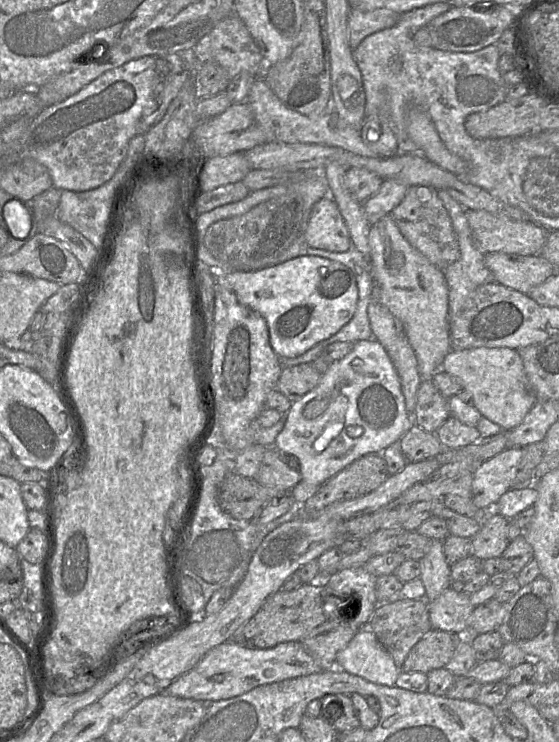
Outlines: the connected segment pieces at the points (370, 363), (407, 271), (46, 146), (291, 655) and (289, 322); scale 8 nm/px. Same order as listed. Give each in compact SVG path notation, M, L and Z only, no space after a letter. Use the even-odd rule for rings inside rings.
M361 340L353 343L352 349L344 358L331 362L328 370L322 374L318 385L314 389L306 393L299 400L292 402L284 418L285 425L278 434L274 446L281 453L297 457L300 462L302 481L317 486L323 485L330 478L360 457L367 454L380 454L389 446L398 444L401 437L413 426L412 414L407 410L399 375L385 348L377 340Z
M390 214L370 225L368 241L377 298L400 322L415 353L422 378L431 379L441 370L445 356L451 351L449 291L444 271L406 240Z
M154 56L131 60L107 71L64 101L44 108L31 120L20 137L20 160L32 158L44 165L50 173L53 187L59 190L84 192L106 183L125 158L130 140L138 134L138 124L142 117L150 115L159 107L156 60Z
M229 640L210 650L195 667L174 680L161 694L213 702L240 696L261 685L321 671L322 669L300 641L284 642L271 648L257 649Z
M304 255L283 263L247 272L216 272L216 283L231 289L240 303L259 313L267 322L269 342L280 359L301 355L339 331L354 315L358 288L353 271L327 258Z

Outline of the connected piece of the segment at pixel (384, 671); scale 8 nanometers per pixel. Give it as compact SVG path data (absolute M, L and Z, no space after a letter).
M367 627L355 634L335 659L335 667L383 686L395 686L400 668Z

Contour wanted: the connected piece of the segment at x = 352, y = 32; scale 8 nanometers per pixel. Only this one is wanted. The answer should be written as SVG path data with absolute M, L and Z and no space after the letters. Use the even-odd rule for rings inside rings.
M351 9L348 16L348 37L354 49L369 35L394 26L402 14L389 9L362 11Z

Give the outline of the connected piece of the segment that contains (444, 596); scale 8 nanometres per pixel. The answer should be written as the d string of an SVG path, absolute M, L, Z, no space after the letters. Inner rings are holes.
M447 588L437 599L428 603L429 619L433 629L466 635L469 618L475 606L466 593Z

